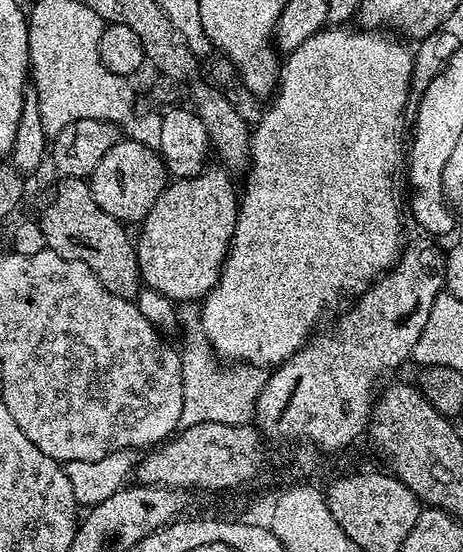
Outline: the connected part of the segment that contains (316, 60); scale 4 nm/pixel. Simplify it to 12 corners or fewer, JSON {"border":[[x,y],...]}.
{"border":[[411,49],[283,59],[200,326],[275,368],[400,256]]}

